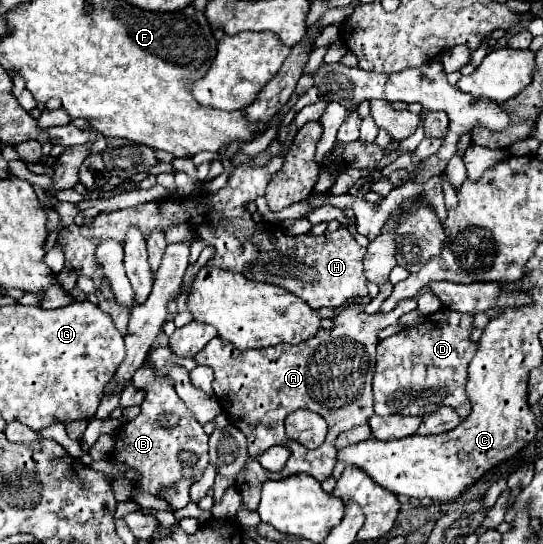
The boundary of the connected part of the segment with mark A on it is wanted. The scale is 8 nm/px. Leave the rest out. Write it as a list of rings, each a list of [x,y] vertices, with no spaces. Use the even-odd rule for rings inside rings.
[[[415,299],[401,301],[391,313],[371,313],[369,315],[369,313],[361,313],[361,311],[347,307],[335,317],[335,327],[331,331],[321,329],[313,339],[309,339],[301,345],[295,345],[295,347],[291,347],[287,343],[279,343],[279,345],[267,347],[267,349],[245,349],[245,351],[241,351],[235,345],[231,345],[229,341],[215,337],[211,343],[205,345],[205,349],[201,349],[195,355],[195,361],[199,365],[209,365],[215,371],[213,383],[215,383],[215,393],[223,405],[223,411],[229,413],[231,425],[241,429],[247,437],[249,459],[247,459],[245,467],[241,469],[241,473],[237,475],[237,481],[235,481],[235,489],[239,491],[247,509],[257,509],[259,497],[261,497],[261,485],[267,479],[285,479],[285,477],[295,475],[295,473],[309,473],[317,481],[325,481],[327,477],[331,477],[333,467],[337,463],[337,449],[335,449],[337,435],[341,435],[343,431],[347,431],[355,425],[365,425],[369,421],[369,417],[373,415],[371,381],[373,381],[373,369],[375,369],[375,347],[379,343],[377,333],[381,329],[385,329],[387,325],[397,323],[403,313],[409,313],[413,309],[415,309]],[[297,409],[315,411],[329,423],[329,435],[319,449],[307,449],[301,443],[287,439],[285,417]],[[273,445],[283,445],[291,451],[285,467],[279,473],[263,469],[261,463],[255,459]]]

